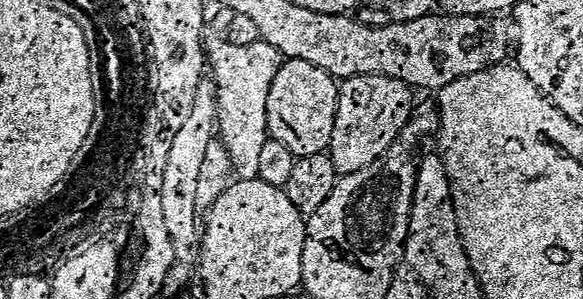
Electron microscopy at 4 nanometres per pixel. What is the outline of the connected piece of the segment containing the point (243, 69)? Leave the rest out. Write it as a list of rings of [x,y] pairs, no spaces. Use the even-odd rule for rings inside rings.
[[[221,40],[210,50],[210,66],[216,69],[216,86],[220,89],[220,110],[232,118],[256,118],[264,114],[274,84],[282,65],[282,55],[263,40],[249,46],[236,46],[235,43]]]

